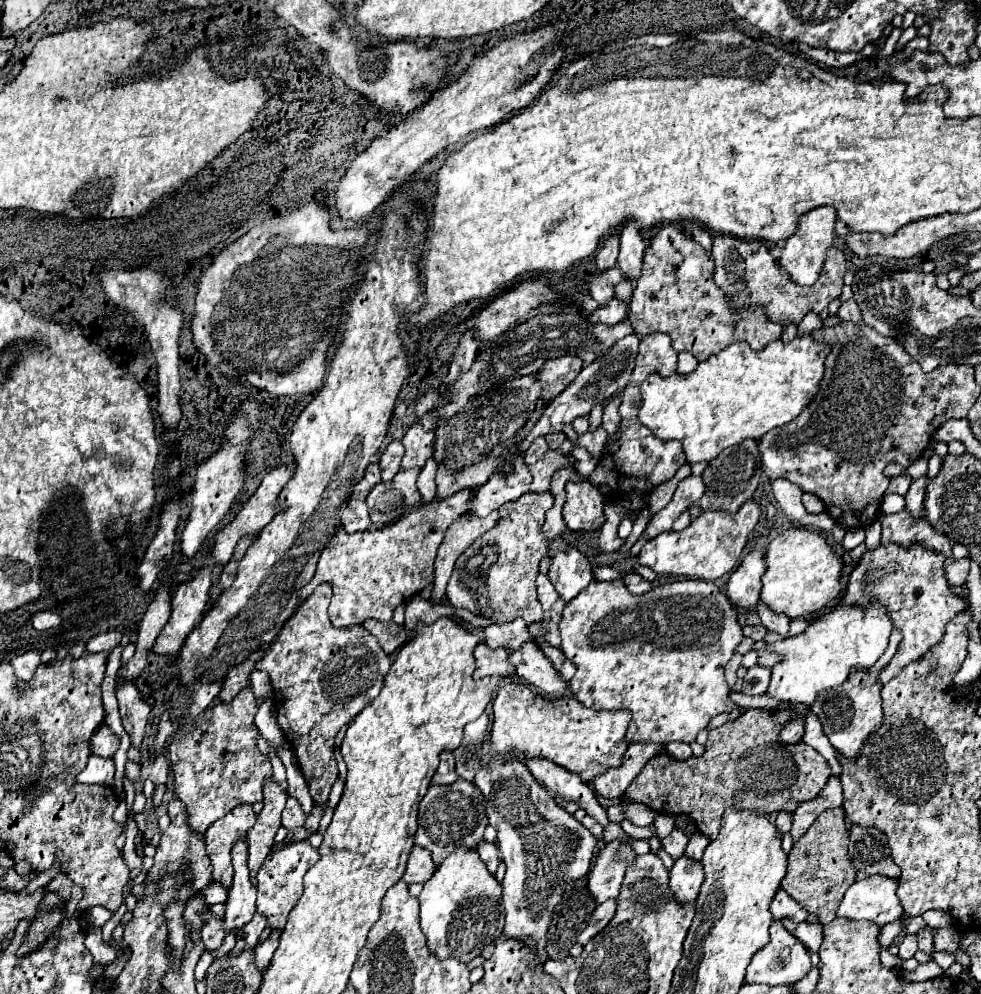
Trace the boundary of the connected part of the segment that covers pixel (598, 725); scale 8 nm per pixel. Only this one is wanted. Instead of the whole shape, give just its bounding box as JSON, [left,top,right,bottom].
[490,682,628,782]

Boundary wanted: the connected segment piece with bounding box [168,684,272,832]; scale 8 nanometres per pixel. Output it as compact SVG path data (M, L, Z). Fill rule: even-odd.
M248 684L230 704L216 704L200 714L192 726L178 730L168 746L174 770L174 792L186 804L190 826L198 832L206 832L212 822L238 804L262 802L262 782L272 774L272 766L256 746L256 710L256 696Z

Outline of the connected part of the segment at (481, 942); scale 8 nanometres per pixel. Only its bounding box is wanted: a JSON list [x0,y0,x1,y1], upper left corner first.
[418,848,504,962]

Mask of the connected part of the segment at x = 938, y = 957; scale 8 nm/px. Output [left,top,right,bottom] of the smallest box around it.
[934,952,956,970]

